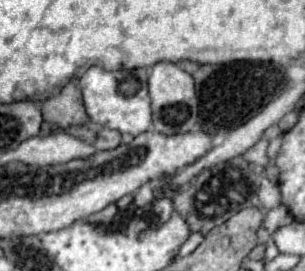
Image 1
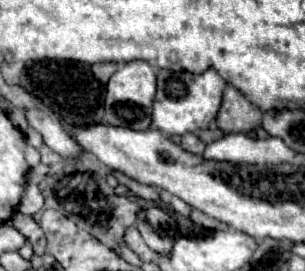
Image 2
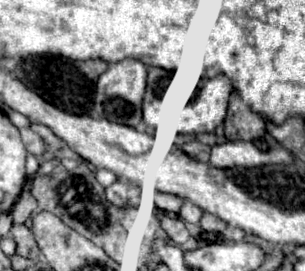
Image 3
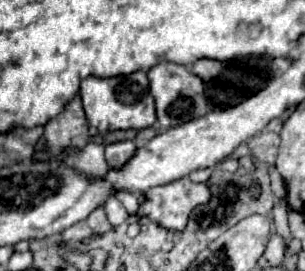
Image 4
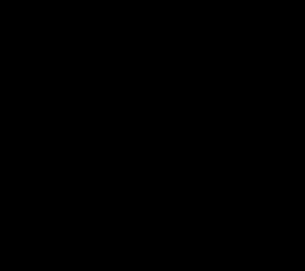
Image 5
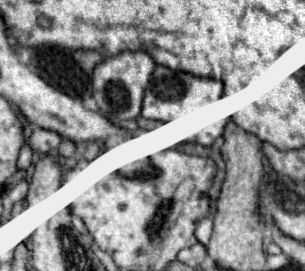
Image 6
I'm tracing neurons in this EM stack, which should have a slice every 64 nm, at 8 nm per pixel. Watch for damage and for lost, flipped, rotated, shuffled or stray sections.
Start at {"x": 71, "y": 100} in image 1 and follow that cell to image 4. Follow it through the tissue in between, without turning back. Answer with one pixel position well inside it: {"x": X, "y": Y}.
{"x": 69, "y": 131}

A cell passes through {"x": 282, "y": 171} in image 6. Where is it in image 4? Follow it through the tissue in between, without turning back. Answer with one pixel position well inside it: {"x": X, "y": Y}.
{"x": 2, "y": 151}

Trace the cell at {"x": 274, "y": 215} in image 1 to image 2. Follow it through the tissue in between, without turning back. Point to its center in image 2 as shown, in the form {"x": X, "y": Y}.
{"x": 26, "y": 226}

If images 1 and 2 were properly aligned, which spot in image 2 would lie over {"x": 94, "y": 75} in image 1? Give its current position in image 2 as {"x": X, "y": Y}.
{"x": 210, "y": 75}

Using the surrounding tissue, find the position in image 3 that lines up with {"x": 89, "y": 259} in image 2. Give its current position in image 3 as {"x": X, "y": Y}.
{"x": 82, "y": 257}

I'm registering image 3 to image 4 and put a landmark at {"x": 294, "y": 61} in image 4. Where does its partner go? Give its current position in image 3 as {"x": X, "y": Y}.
{"x": 1, "y": 59}

